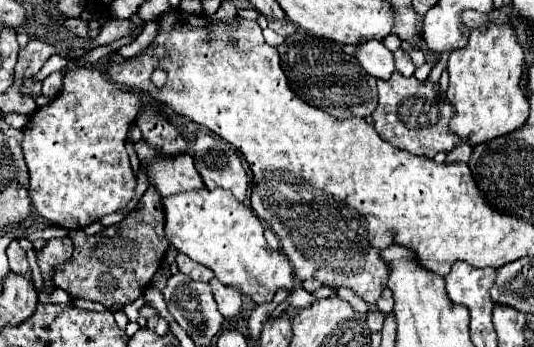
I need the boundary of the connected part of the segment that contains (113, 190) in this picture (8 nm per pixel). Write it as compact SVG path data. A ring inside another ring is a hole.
M72 68L64 74L62 92L44 108L36 110L24 128L22 152L30 172L30 198L36 212L50 224L78 230L106 214L122 210L132 198L136 178L130 168L124 146L128 128L134 124L140 110L140 96L118 90L102 72L90 68Z

